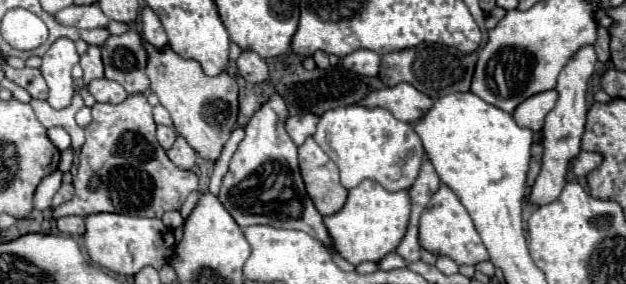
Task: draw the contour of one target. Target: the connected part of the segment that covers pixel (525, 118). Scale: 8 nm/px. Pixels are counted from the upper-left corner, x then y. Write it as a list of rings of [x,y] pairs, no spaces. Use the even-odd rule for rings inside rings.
[[[546,90],[540,94],[534,94],[532,98],[524,100],[516,110],[514,110],[514,118],[518,126],[528,126],[530,130],[534,130],[534,140],[538,140],[538,132],[544,124],[546,114],[554,108],[558,100],[558,92],[556,90]]]

